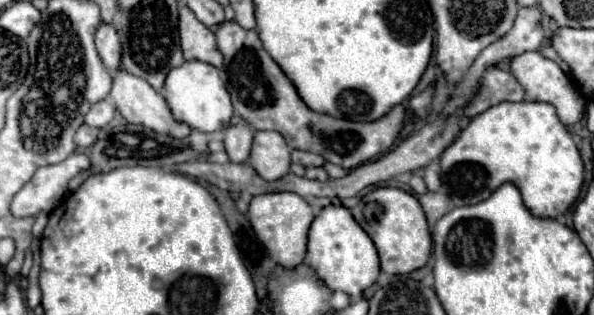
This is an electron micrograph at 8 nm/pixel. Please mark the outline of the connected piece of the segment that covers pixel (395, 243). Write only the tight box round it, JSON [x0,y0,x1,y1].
[351,187,431,275]

